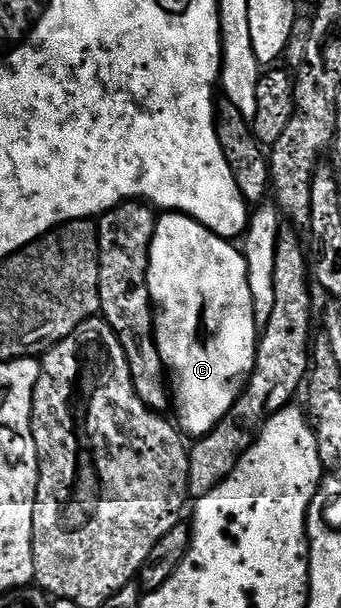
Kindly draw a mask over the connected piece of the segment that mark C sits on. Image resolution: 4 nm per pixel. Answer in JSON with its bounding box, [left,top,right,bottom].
[147,211,261,439]

